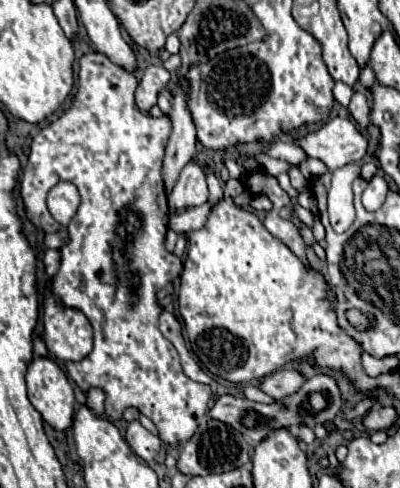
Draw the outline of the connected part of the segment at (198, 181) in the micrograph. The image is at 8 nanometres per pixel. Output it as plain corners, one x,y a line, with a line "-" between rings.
191,161
183,167
175,187
169,193
169,209
181,211
187,207
199,207
205,205
207,199
209,199
209,191
207,191
205,175
201,167
195,161

